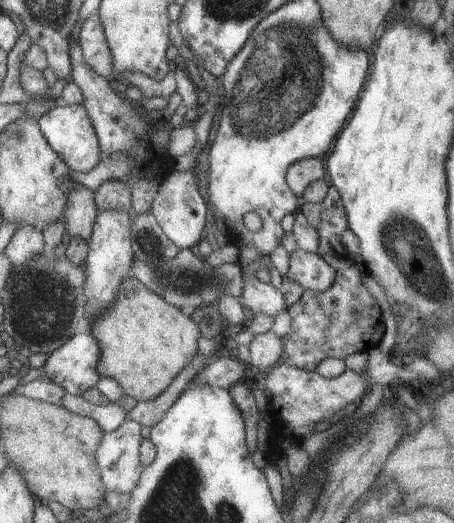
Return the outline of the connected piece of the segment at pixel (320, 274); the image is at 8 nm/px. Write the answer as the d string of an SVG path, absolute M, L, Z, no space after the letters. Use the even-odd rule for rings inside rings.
M297 249L289 253L289 272L285 278L297 282L303 290L327 290L335 282L337 271L317 253Z

